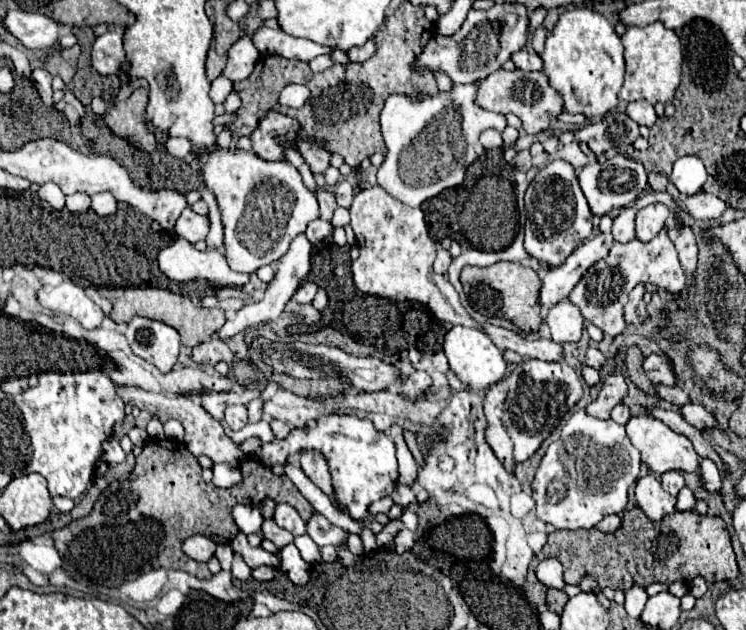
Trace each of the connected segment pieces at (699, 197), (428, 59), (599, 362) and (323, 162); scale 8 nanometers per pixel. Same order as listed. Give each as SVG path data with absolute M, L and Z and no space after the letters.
M697 192L693 196L687 196L685 200L685 210L695 218L695 220L715 220L725 212L727 204L719 200L715 194L709 192Z
M503 2L503 6L491 6L487 10L469 10L467 20L463 22L461 30L453 36L433 36L427 46L423 48L417 66L435 72L437 68L445 70L449 74L449 78L453 80L453 84L467 84L467 82L477 82L483 80L485 76L489 76L491 72L499 70L507 60L511 60L511 56L515 52L519 52L525 42L527 42L527 30L529 30L529 12L525 8L525 4L511 4L511 2Z
M589 346L587 354L585 354L585 364L591 368L601 368L605 364L605 356L595 346Z
M303 140L303 142L295 142L295 148L305 158L305 162L311 166L313 174L323 174L329 168L331 154L323 146L317 146L315 142Z

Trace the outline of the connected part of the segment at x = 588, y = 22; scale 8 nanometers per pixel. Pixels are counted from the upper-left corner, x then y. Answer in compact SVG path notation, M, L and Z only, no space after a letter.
M585 6L565 10L559 16L551 34L547 36L545 52L541 54L541 58L545 62L545 74L549 78L549 84L557 92L561 92L567 112L583 112L587 118L601 118L607 112L617 108L617 102L619 102L617 94L623 86L623 76L625 76L623 46L621 46L621 40L615 32L613 24L607 22L599 12L595 12L591 8L585 8Z

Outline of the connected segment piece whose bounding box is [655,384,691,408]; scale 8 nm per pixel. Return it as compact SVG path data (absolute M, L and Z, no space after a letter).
M659 384L659 386L655 386L655 390L657 390L657 394L659 394L663 400L671 402L671 404L677 406L677 408L681 408L681 406L685 406L685 404L691 404L689 394L687 394L685 390L681 390L681 388L669 388L669 386Z

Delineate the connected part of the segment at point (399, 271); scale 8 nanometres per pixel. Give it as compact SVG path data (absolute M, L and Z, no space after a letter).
M371 186L355 194L349 210L351 228L361 250L359 258L351 266L351 272L355 286L361 292L391 300L413 300L429 306L429 310L441 322L481 328L481 324L475 322L461 306L455 288L443 276L433 272L435 242L427 232L425 214L421 208L409 208L407 204L393 200L385 188Z

